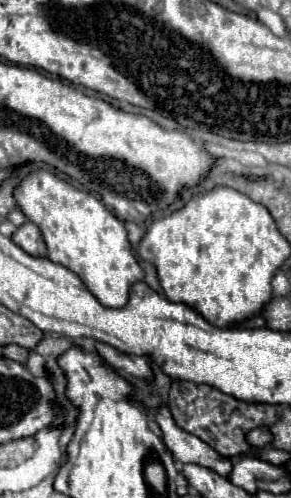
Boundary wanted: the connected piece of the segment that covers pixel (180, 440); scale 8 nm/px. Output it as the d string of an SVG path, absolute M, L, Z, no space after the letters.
M161 405L155 413L155 419L163 431L163 441L167 449L173 453L175 461L181 463L197 463L207 469L213 469L215 473L227 477L231 469L231 461L227 457L221 457L215 449L209 449L199 437L193 437L191 433L185 433L171 417L171 411L167 405Z

